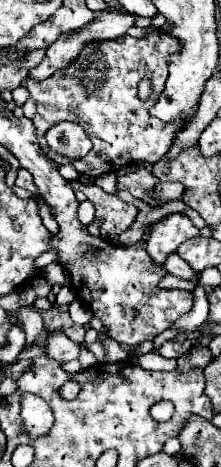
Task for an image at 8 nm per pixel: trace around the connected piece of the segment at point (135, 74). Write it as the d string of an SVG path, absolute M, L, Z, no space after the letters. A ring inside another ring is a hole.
M161 30L145 38L121 36L115 40L85 44L81 56L77 56L77 60L73 60L67 68L55 72L55 76L49 76L49 80L33 80L31 76L25 78L23 86L37 102L37 114L33 118L33 124L41 150L57 164L73 164L75 170L87 178L117 172L137 160L155 164L169 152L175 136L183 130L183 120L177 120L175 124L165 124L159 118L151 116L149 110L155 100L139 100L137 82L145 76L151 78L153 98L159 98L163 92L163 84L167 82L167 56L173 56L180 50L179 40ZM61 120L81 124L81 128L91 138L93 148L85 158L71 160L51 152L51 148L47 146L43 134L47 132L47 128Z

